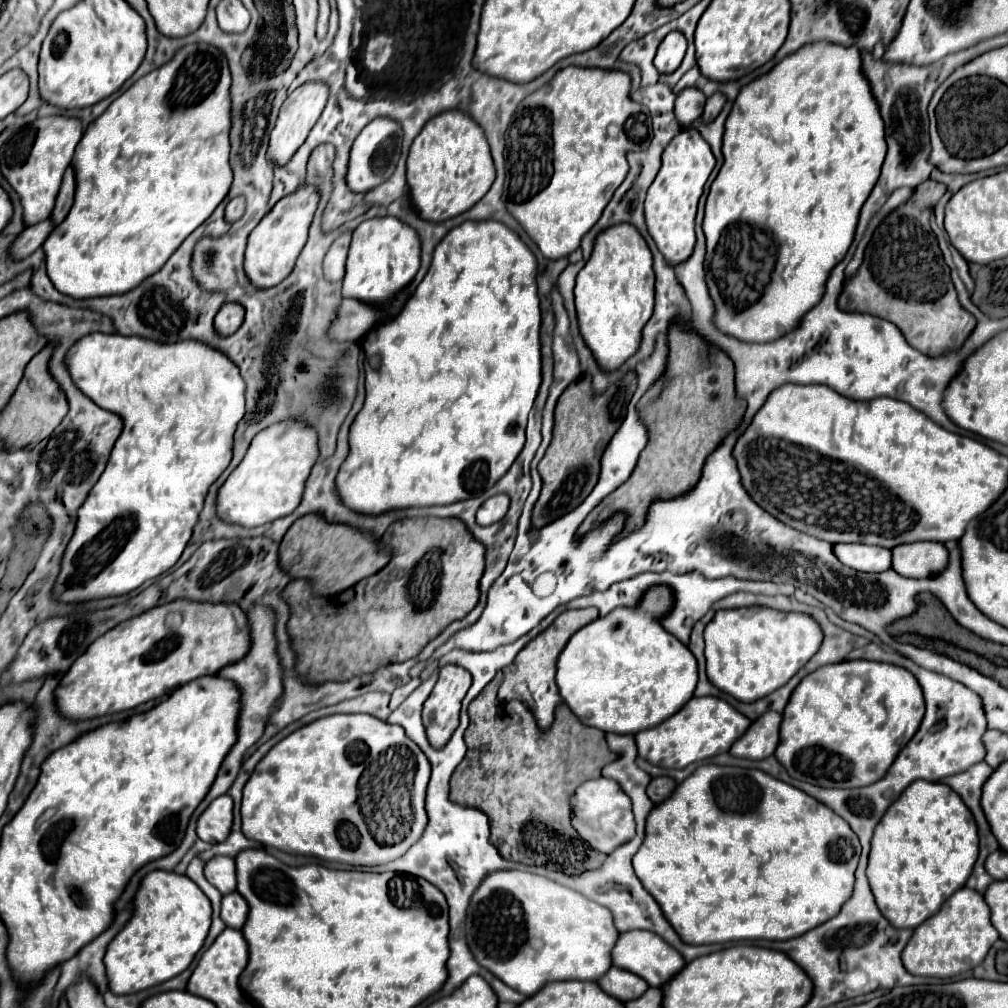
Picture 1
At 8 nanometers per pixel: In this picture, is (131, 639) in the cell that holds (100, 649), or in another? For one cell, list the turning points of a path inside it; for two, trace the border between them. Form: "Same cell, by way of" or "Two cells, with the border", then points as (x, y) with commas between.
Same cell, by way of (115, 646)

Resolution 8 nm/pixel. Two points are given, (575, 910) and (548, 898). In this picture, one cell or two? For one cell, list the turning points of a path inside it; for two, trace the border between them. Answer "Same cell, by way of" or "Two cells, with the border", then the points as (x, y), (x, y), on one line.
Same cell, by way of (560, 913)

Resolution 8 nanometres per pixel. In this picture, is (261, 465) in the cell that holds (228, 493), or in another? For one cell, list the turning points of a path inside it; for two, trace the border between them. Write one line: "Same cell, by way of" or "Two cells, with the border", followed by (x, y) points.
Same cell, by way of (237, 482)

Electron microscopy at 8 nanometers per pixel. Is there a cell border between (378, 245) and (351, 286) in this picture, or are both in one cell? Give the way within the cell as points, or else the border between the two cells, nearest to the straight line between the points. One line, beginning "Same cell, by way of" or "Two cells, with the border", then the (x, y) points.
Same cell, by way of (364, 265)

